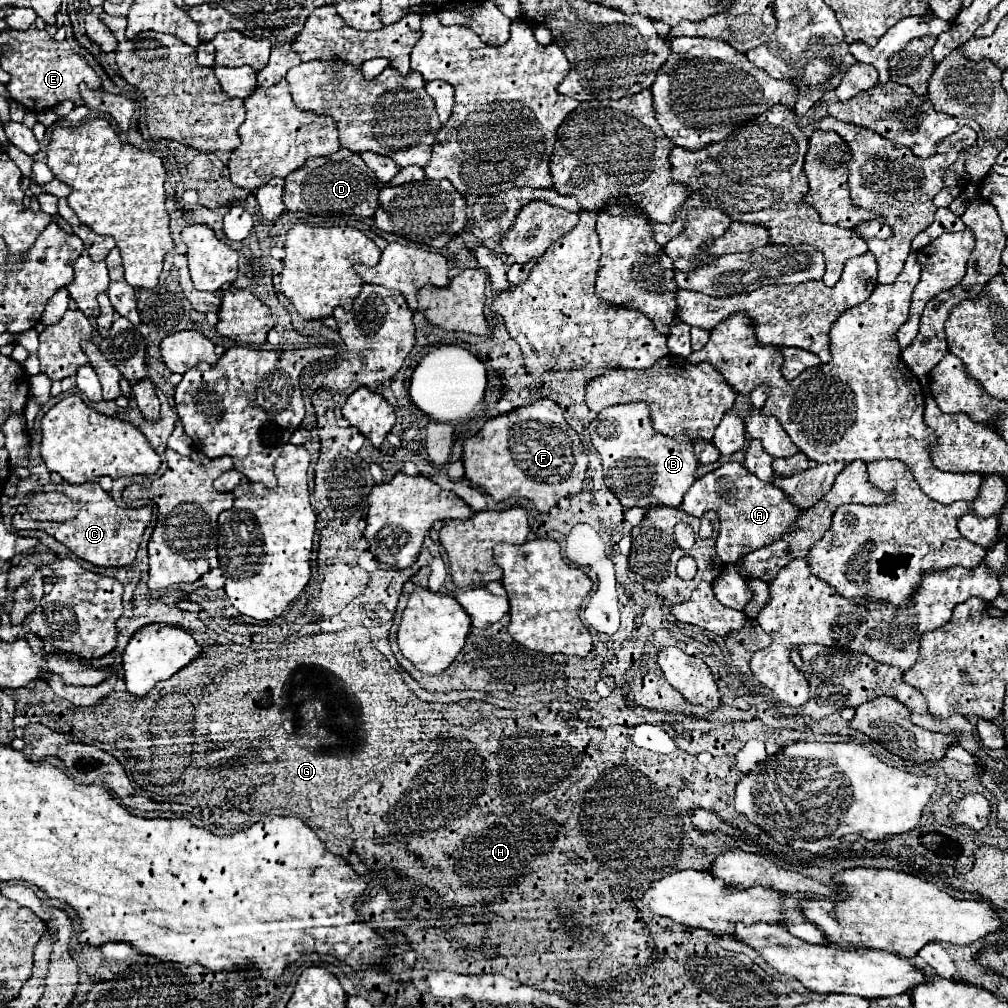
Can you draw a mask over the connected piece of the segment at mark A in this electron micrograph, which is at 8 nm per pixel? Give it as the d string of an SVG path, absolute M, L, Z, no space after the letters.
M731 461L699 477L689 487L681 509L691 515L703 515L705 511L715 511L719 515L721 527L715 547L717 555L727 563L735 563L741 555L747 555L749 551L755 551L765 543L779 539L801 513L789 499L785 499L785 493L779 487L769 481L757 479L741 463Z

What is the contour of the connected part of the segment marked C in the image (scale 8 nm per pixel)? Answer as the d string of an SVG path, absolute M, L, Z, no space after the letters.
M67 481L59 485L43 485L39 491L59 491L69 497L87 497L83 503L79 503L79 513L69 521L69 523L41 523L41 521L31 521L23 519L21 513L13 515L13 527L15 529L39 529L45 531L47 535L55 537L59 543L67 545L77 557L99 565L99 567L123 567L131 565L135 559L135 553L139 549L143 531L151 519L151 507L139 507L139 509L123 509L117 507L113 497L99 487L99 483L81 483L81 485L71 485Z

